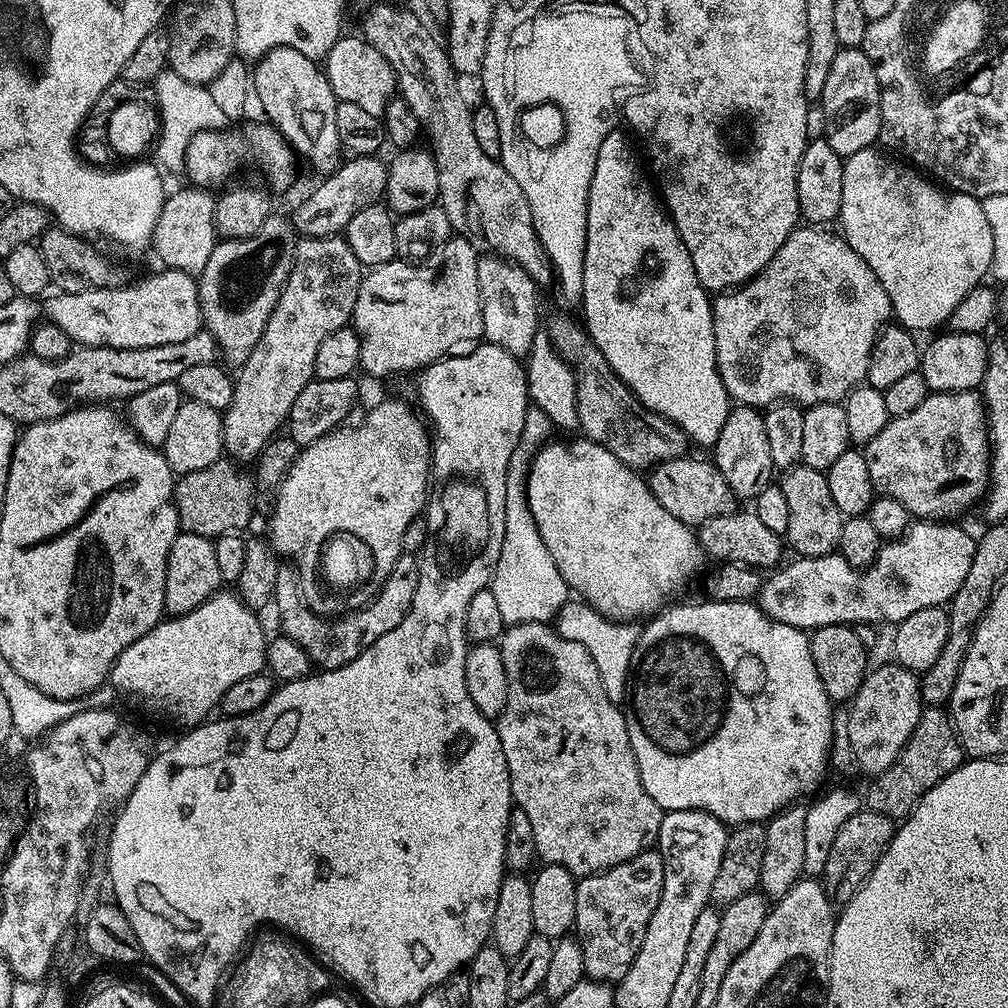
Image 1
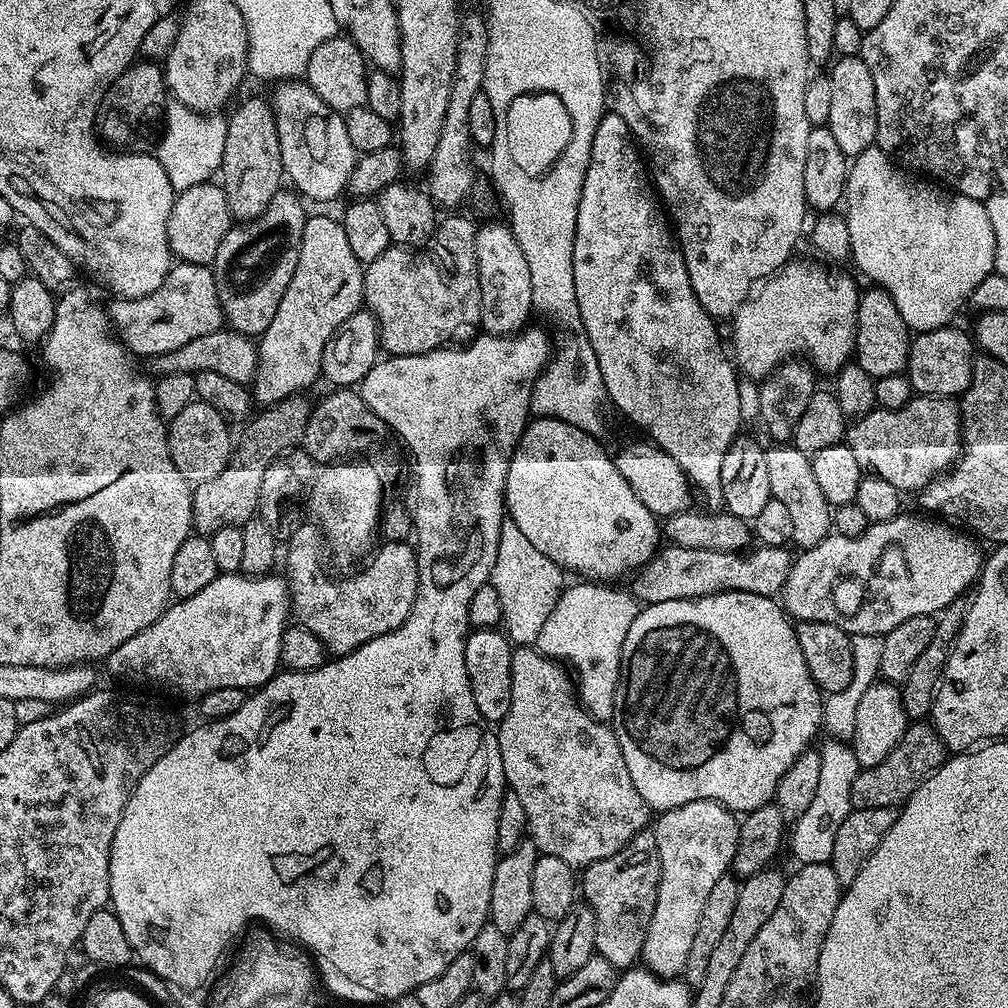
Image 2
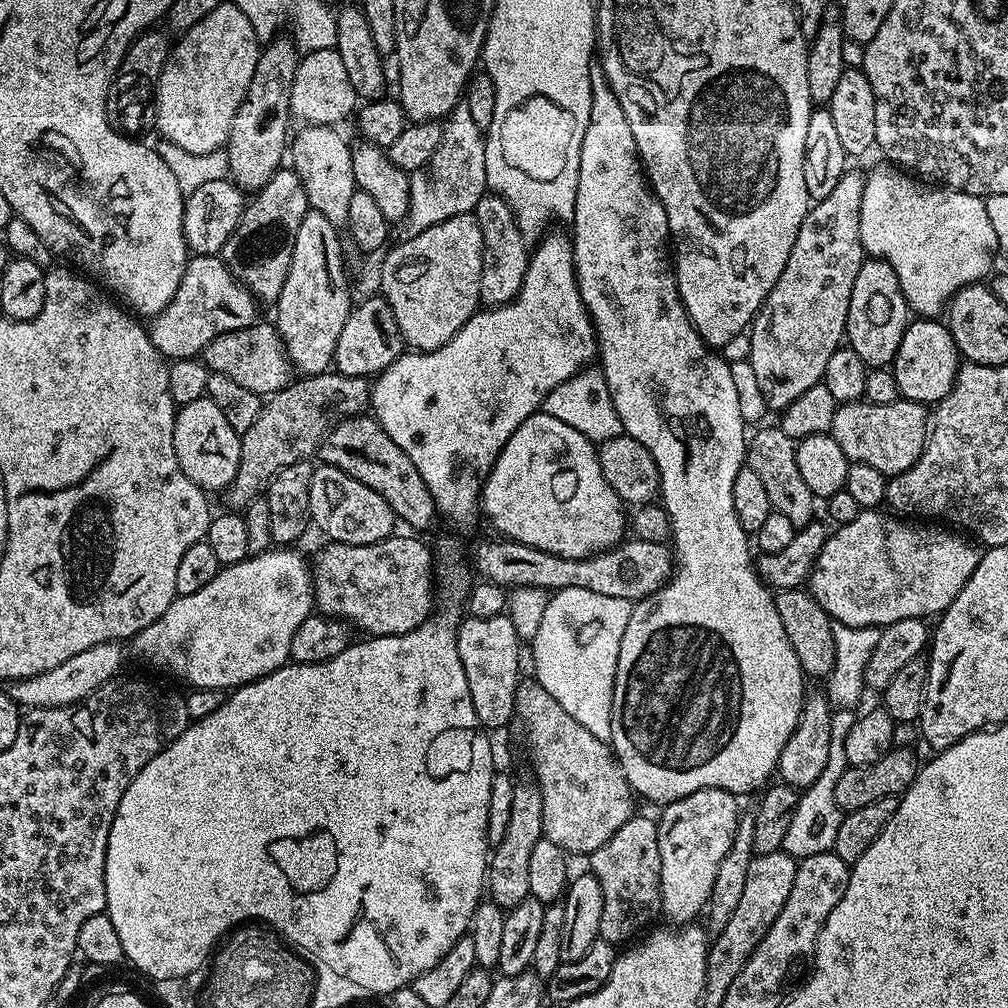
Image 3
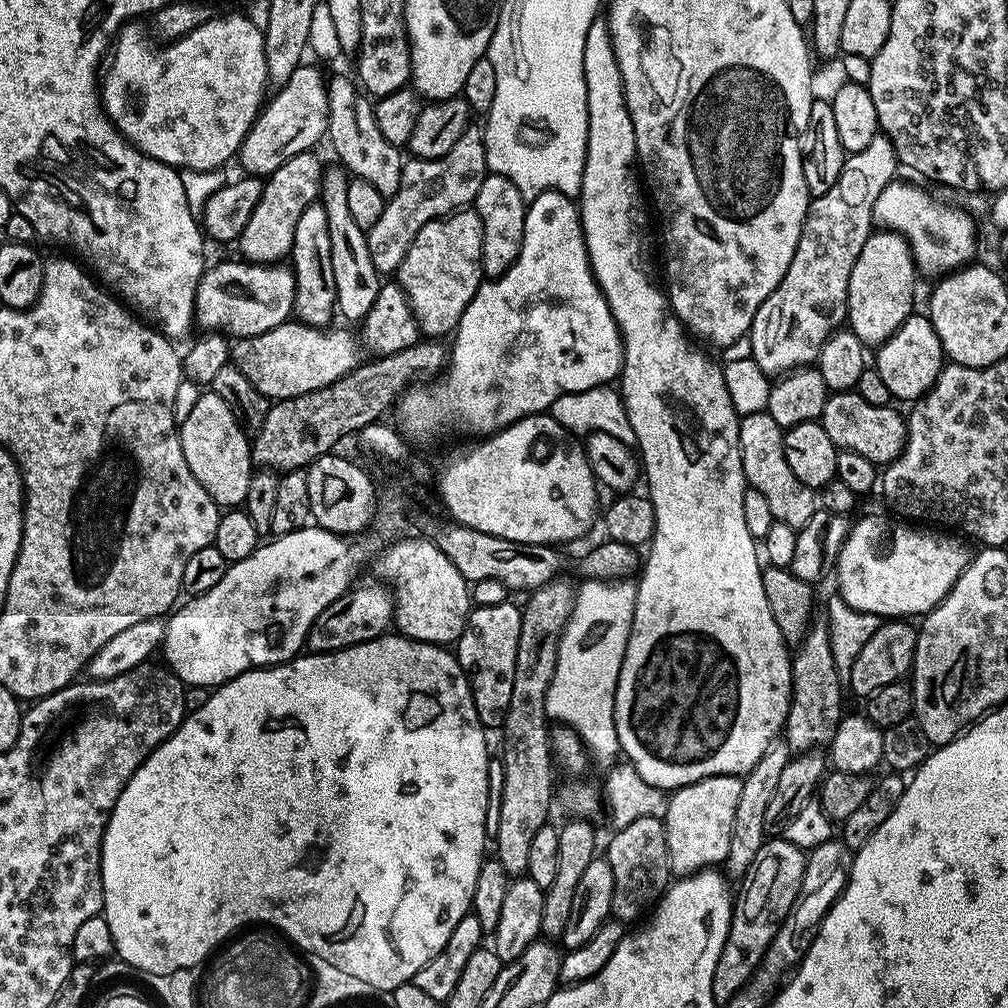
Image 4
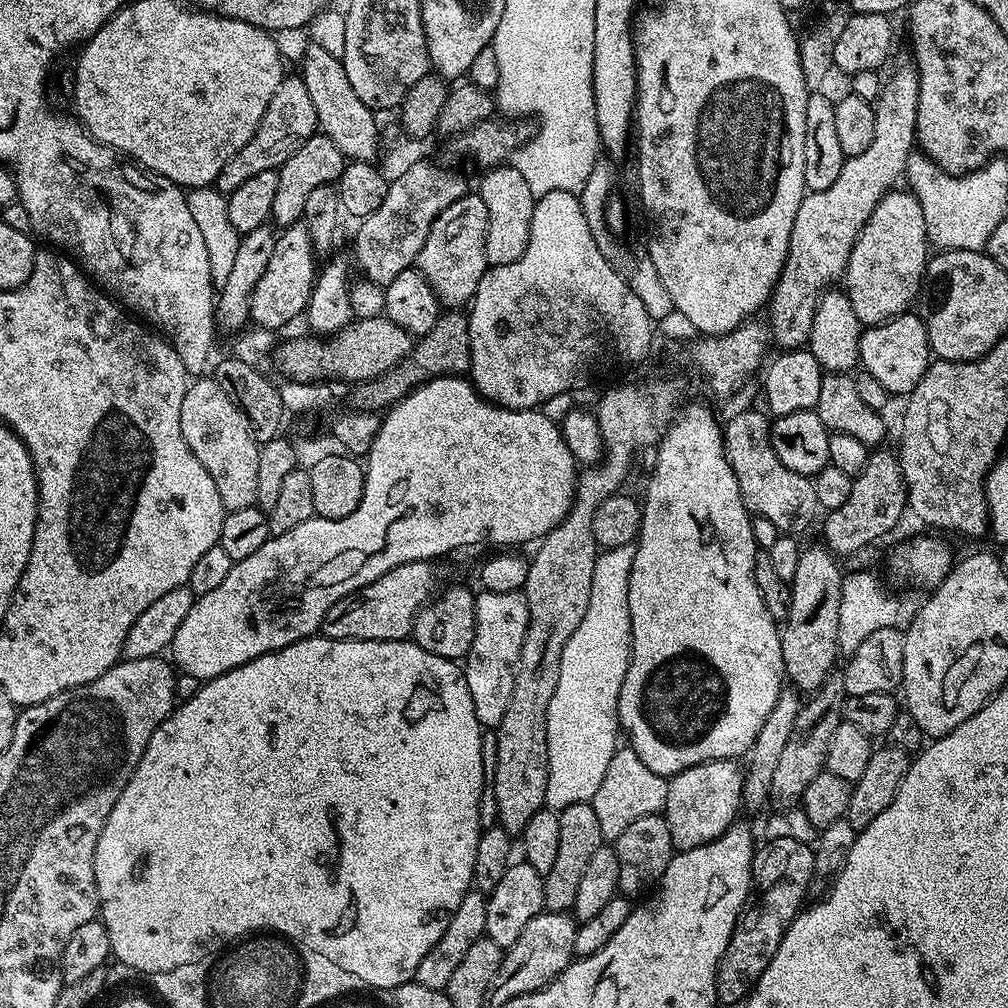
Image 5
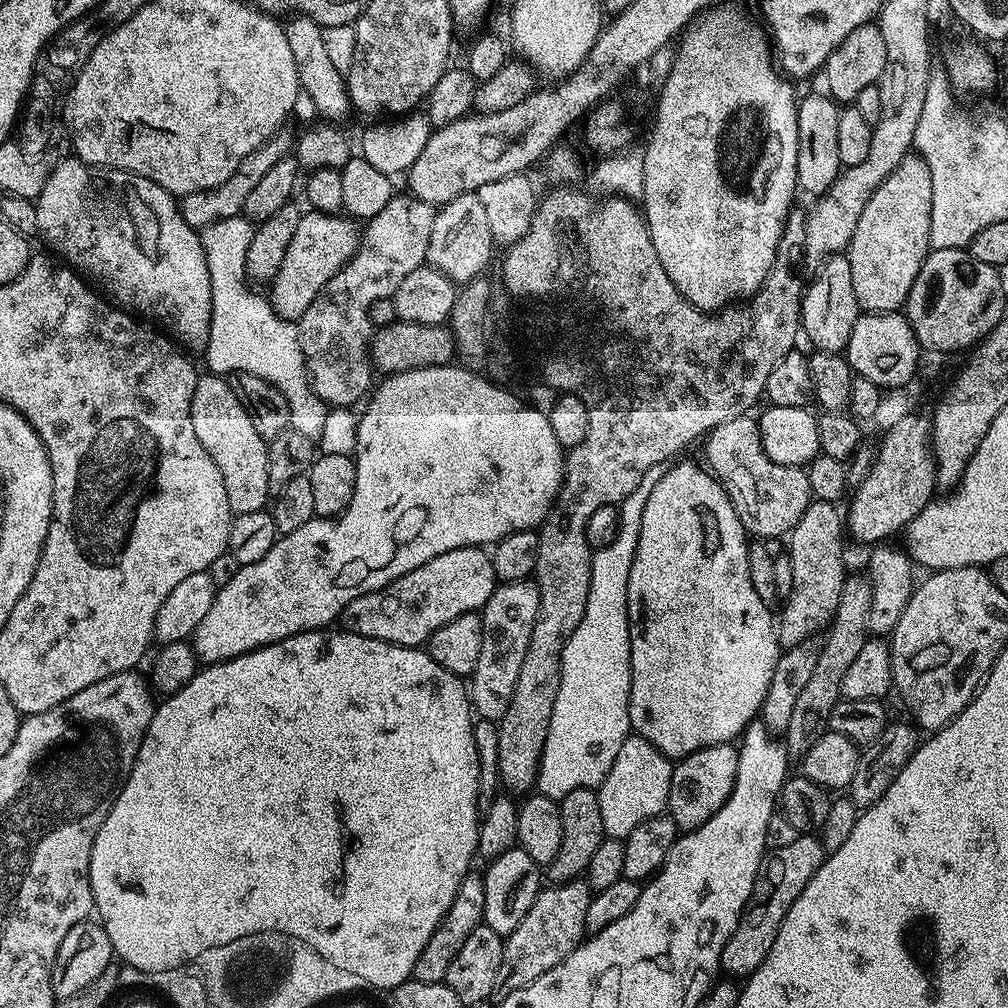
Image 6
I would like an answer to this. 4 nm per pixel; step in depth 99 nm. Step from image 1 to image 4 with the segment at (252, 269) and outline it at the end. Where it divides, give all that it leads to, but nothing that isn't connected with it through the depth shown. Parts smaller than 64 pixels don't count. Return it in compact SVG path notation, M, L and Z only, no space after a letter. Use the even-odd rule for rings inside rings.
M315 151L294 154L294 158L282 162L282 166L264 180L262 198L258 198L258 206L254 206L254 214L250 214L250 222L246 222L246 230L242 230L238 241L239 255L245 261L274 264L291 253L298 218L302 218L302 210L306 210L306 206L317 203L320 184L324 180L325 165L320 164L316 155Z

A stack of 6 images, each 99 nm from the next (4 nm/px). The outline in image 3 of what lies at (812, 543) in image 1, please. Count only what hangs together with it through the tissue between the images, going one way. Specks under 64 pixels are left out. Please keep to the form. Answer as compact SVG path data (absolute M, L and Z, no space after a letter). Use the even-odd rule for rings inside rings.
M779 426L760 428L753 436L751 433L750 443L746 448L746 464L754 470L754 474L758 474L762 487L766 489L768 501L772 504L772 511L786 514L786 518L790 518L790 522L794 522L799 530L813 523L812 511L818 500L813 496L810 486L806 486L802 474L798 474L796 446L797 441L790 439Z

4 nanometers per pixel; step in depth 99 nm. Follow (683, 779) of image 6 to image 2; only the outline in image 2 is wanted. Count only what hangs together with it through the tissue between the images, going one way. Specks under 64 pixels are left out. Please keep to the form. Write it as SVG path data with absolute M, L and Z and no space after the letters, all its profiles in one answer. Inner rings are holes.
M699 800L660 812L654 820L654 831L660 855L660 885L654 914L646 930L642 964L655 976L680 978L684 974L686 958L690 958L702 909L718 878L729 875L740 826L737 817L726 806L713 800Z

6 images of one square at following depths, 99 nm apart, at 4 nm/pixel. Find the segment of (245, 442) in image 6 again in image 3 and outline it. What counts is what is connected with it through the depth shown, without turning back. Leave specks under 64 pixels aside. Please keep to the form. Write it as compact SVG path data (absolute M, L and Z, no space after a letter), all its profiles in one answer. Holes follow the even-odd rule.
M205 398L183 405L177 411L174 422L174 454L178 454L178 466L182 466L182 474L186 474L190 482L203 488L205 493L223 493L238 474L240 437L241 433L236 432L234 426L230 426L230 422L226 422L226 414L222 414L222 410L218 410L218 406L212 400Z

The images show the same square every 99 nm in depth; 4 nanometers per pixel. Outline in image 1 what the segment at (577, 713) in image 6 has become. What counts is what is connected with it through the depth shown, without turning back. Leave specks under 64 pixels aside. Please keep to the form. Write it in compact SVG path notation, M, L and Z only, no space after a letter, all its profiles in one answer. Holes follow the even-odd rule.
M569 602L560 609L554 621L554 627L558 635L562 638L570 638L570 642L578 642L590 650L590 658L594 658L594 666L598 668L598 674L602 680L602 686L606 694L612 700L623 701L628 687L628 667L630 658L634 654L634 646L638 635L638 628L635 623L611 620L609 616L603 616L598 610L594 610L590 605L583 602Z

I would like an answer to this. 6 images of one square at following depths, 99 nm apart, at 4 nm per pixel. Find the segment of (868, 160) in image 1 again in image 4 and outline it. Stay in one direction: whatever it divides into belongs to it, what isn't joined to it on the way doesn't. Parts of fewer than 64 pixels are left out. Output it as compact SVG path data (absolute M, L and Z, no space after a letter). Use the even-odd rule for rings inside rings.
M893 180L886 186L886 190L882 190L882 194L878 194L872 215L875 227L900 233L908 241L916 267L923 275L925 272L931 278L936 278L967 265L976 252L975 222L962 209L952 204L943 204L928 196L918 185L903 184L902 180Z

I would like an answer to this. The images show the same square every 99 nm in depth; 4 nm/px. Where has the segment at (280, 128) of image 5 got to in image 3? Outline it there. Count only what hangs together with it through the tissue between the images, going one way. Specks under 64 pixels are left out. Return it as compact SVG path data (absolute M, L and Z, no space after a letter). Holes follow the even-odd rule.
M335 48L304 52L299 57L294 74L294 86L290 90L290 113L308 126L336 126L339 120L353 115L358 108L358 97L350 78L342 67Z

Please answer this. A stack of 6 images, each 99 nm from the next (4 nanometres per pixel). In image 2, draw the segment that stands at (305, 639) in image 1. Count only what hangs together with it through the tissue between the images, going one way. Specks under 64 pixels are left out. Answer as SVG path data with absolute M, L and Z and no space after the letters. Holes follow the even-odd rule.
M309 522L292 532L288 540L288 549L282 552L283 575L288 581L288 599L290 612L295 623L300 624L314 638L322 642L325 653L329 657L339 658L358 650L366 642L374 638L382 638L382 634L390 634L406 622L410 610L414 606L414 598L418 594L418 562L416 549L411 543L381 543L381 548L372 556L372 561L365 568L357 570L353 576L344 576L341 580L331 580L324 573L324 544L326 537L315 523Z

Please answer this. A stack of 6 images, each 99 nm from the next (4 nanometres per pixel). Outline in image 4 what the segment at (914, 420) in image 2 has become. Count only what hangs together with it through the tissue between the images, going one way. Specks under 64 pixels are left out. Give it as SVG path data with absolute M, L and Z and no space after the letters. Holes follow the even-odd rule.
M859 392L831 393L822 410L818 423L830 434L830 442L834 442L837 450L862 454L862 458L870 458L877 466L887 466L899 458L908 441L908 425L903 415L899 416L892 406L874 406L866 402Z

